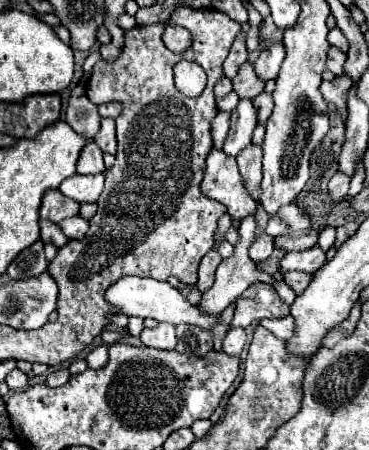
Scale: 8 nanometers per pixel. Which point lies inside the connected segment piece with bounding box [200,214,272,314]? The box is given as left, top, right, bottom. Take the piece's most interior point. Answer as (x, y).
(235, 273)

